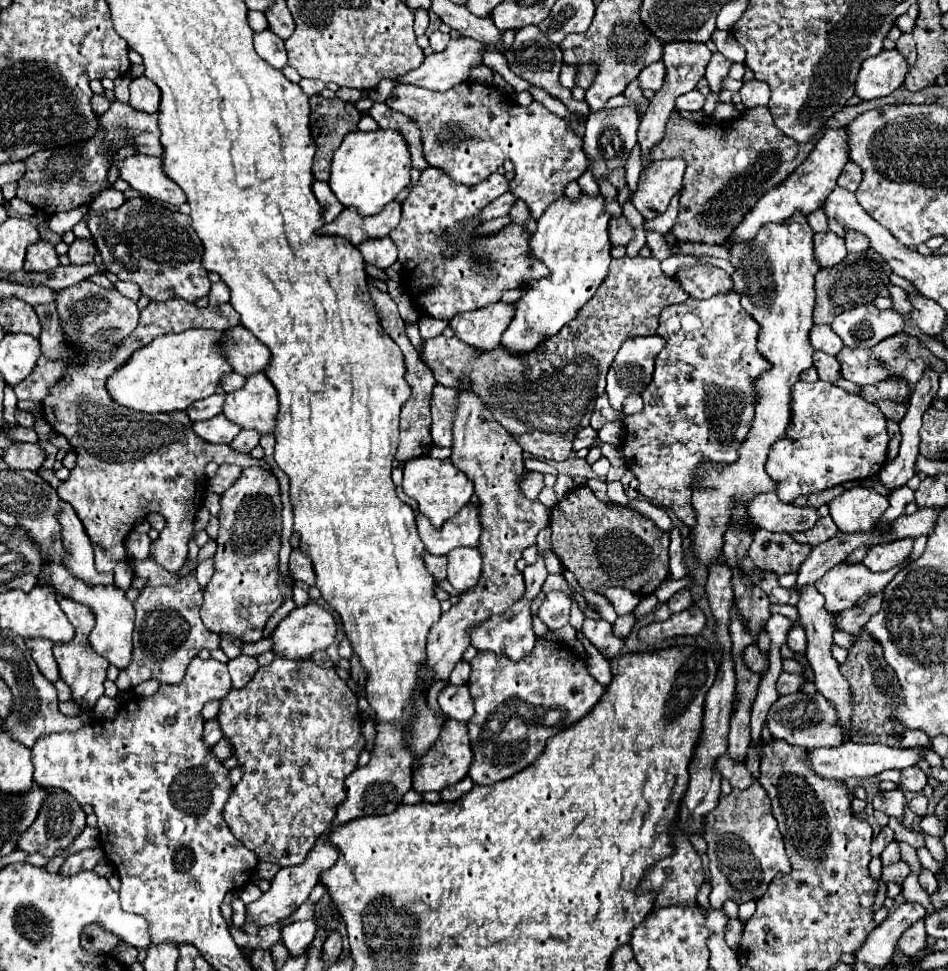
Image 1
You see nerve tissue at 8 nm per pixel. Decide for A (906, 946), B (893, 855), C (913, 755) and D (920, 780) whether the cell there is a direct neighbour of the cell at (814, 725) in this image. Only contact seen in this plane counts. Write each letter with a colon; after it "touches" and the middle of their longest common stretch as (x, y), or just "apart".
A: apart
B: apart
C: touches (825, 747)
D: apart

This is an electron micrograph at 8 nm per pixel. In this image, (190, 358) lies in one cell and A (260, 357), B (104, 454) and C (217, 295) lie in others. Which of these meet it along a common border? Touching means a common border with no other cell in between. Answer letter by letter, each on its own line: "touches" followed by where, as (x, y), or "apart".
A: touches (224, 355)
B: touches (135, 352)
C: apart

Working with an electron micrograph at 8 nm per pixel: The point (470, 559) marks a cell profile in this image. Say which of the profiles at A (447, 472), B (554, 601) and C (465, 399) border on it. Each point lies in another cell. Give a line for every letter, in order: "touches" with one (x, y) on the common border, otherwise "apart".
A: apart
B: apart
C: touches (481, 569)

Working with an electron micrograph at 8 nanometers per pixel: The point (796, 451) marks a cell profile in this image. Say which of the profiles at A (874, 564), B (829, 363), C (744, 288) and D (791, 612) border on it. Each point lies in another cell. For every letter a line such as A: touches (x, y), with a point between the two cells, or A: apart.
A: apart
B: touches (825, 380)
C: touches (780, 439)
D: apart

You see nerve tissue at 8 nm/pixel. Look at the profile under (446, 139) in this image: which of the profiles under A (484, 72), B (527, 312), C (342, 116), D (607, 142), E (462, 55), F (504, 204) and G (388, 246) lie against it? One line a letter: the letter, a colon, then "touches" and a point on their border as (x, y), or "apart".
A: touches (480, 82)
B: touches (550, 204)
C: apart
D: touches (585, 154)
E: touches (431, 88)
F: touches (513, 194)
G: apart

